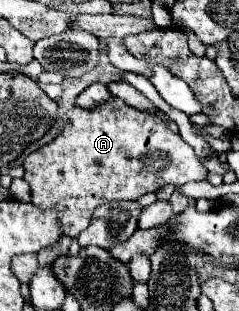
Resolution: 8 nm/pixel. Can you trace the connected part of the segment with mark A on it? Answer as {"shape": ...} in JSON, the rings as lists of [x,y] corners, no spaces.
{"shape":[[[112,99],[110,103],[102,103],[102,107],[94,111],[82,111],[74,107],[66,115],[64,131],[42,149],[30,153],[24,159],[24,179],[32,187],[32,203],[38,209],[56,209],[58,221],[62,225],[64,235],[78,237],[92,219],[92,213],[102,203],[112,201],[130,201],[138,199],[144,193],[156,191],[162,185],[174,183],[184,185],[188,181],[206,179],[208,171],[196,157],[194,149],[178,135],[172,133],[166,123],[158,115],[146,115],[132,107],[128,107],[122,99]]]}

